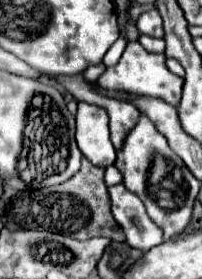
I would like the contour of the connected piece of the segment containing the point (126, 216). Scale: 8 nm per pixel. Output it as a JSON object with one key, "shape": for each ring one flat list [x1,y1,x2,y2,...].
{"shape":[[114,185,108,193,112,199,112,215,124,229,130,247,148,251,164,241,162,231,146,215,144,203,134,193,130,193,124,185]]}

